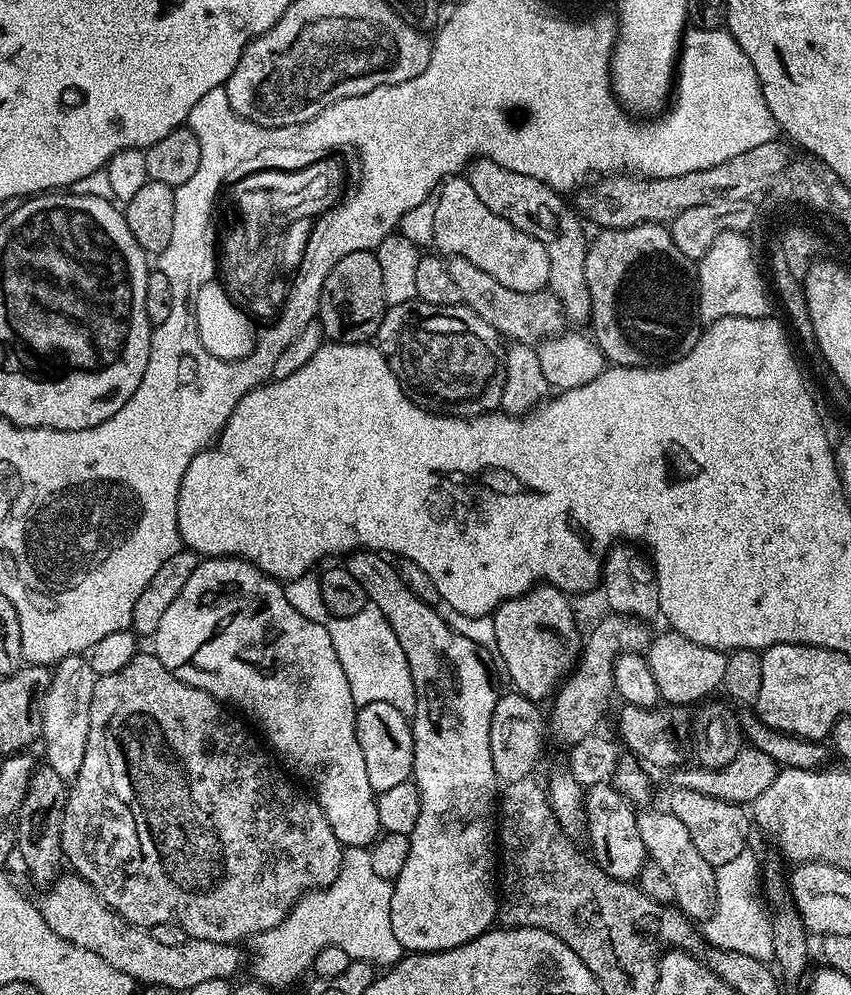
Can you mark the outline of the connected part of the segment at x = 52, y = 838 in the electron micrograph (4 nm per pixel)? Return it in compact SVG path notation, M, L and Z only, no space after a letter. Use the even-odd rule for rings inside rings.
M46 766L37 767L32 773L26 794L14 817L16 852L18 860L24 863L28 876L36 884L47 886L61 875L65 863L62 842L60 841L61 804L66 796L66 782Z

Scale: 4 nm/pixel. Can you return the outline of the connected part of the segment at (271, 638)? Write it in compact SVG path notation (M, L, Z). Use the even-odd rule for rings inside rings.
M217 556L215 558L201 559L200 565L190 574L186 586L182 586L182 594L170 602L170 607L166 609L166 614L162 614L162 622L158 622L158 630L154 637L154 654L182 682L194 686L203 692L209 692L217 700L225 705L237 708L240 712L245 712L254 723L260 727L259 735L268 739L267 747L273 753L277 752L282 759L288 763L289 773L297 772L306 783L312 784L311 791L314 799L319 804L320 809L326 814L338 842L344 848L368 848L376 843L381 835L382 829L378 822L378 806L376 805L377 793L373 792L370 786L370 777L366 774L366 762L362 758L362 746L358 746L358 734L356 733L356 710L358 705L354 698L350 698L350 682L346 682L346 674L342 670L342 662L338 662L338 654L334 651L334 642L330 642L330 634L321 624L313 620L302 618L290 602L286 602L284 584L279 580L273 580L262 570L238 556Z

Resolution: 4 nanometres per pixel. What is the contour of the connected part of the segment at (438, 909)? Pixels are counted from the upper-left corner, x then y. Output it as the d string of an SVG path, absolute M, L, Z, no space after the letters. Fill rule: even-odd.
M357 550L343 561L342 567L366 590L371 607L383 614L390 630L394 630L394 638L398 638L398 646L402 646L402 654L406 654L406 662L410 666L410 678L414 682L416 691L416 714L411 717L412 733L414 734L414 766L412 767L411 779L416 785L422 810L418 814L418 822L414 826L410 837L410 858L406 858L406 866L402 866L402 874L394 881L392 897L390 898L390 926L394 926L394 938L403 946L405 953L413 952L441 952L454 946L462 946L482 933L489 931L498 920L498 856L492 847L497 847L498 840L494 835L494 805L498 800L498 781L494 770L494 758L490 754L490 718L494 714L494 706L498 699L496 684L488 673L488 664L484 661L484 652L468 636L455 632L442 617L436 613L437 609L431 604L422 602L402 582L399 567L387 555L367 550Z

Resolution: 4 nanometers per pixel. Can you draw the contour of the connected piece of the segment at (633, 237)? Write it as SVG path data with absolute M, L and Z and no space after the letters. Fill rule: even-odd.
M635 224L629 228L606 228L597 233L583 257L592 307L590 336L605 361L622 368L647 368L685 356L702 331L697 317L697 265L674 246L671 231L664 224Z

